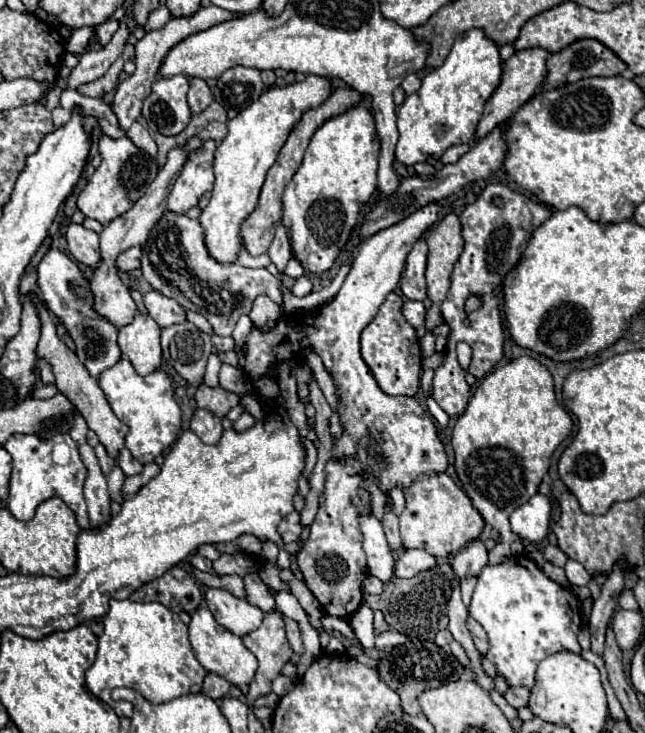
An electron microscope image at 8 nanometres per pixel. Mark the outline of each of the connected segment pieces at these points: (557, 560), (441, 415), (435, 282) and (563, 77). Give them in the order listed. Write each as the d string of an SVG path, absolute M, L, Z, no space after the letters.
M546 545L546 549L542 551L542 555L544 555L544 559L546 561L550 561L552 565L558 565L558 567L564 567L564 563L566 563L566 555L558 549L558 547L554 547L554 545Z
M431 395L426 397L425 403L431 416L435 418L443 429L447 429L449 427L450 417L441 409Z
M446 215L442 217L428 233L426 233L426 243L428 243L428 267L426 267L426 281L428 281L428 299L432 301L432 307L428 307L426 314L426 333L419 339L419 346L422 357L429 357L435 353L436 337L431 333L432 330L443 323L440 317L440 305L446 299L446 293L450 289L450 273L454 263L458 261L462 249L464 249L464 239L462 239L462 223L458 215Z
M594 39L574 41L560 53L554 53L546 61L548 73L542 89L556 89L564 83L574 83L586 77L612 77L622 75L628 67L606 45Z

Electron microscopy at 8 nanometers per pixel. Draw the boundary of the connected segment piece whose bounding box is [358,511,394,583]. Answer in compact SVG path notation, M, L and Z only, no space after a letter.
M360 513L360 531L362 531L362 543L368 557L368 569L370 575L378 577L380 581L388 581L394 575L394 557L388 547L386 535L382 531L382 523L372 513Z

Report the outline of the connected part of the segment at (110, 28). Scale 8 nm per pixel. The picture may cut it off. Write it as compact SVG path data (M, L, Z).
M110 19L110 21L106 21L104 25L100 25L100 27L98 27L96 35L100 37L100 45L102 45L102 47L104 47L106 43L110 43L112 35L116 33L116 29L118 29L118 21L116 21L116 19Z

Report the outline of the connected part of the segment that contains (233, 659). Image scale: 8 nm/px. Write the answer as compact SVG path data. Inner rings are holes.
M198 607L196 613L192 615L192 621L188 625L190 629L190 645L192 645L192 651L196 655L196 659L200 661L200 665L206 669L206 671L214 671L218 675L222 675L224 679L228 679L230 683L234 685L240 685L242 693L248 691L248 685L256 673L256 667L258 667L258 661L256 657L244 647L242 639L236 637L234 633L226 631L220 623L216 623L214 615L210 613L210 609L206 607Z

